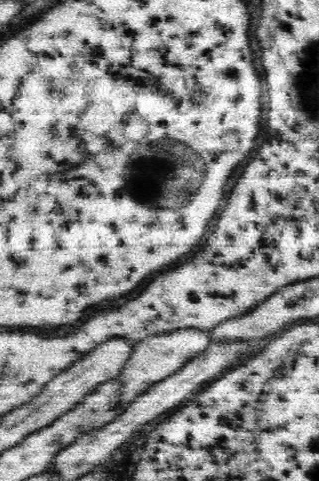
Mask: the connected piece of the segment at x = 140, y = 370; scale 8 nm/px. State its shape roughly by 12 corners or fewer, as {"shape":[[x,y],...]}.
{"shape":[[211,330],[137,342],[117,377],[117,408],[205,351]]}

